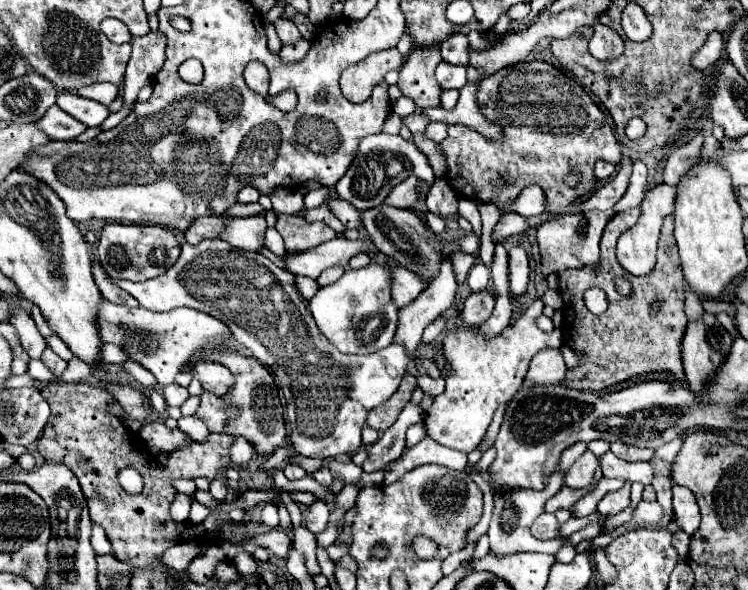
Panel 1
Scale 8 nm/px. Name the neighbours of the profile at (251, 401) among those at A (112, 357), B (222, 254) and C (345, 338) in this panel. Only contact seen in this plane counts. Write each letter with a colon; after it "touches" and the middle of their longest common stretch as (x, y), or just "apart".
A: apart
B: touches (266, 368)
C: apart

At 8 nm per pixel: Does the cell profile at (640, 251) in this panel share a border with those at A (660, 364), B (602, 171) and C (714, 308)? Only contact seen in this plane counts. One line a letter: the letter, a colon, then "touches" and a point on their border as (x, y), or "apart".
A: touches (656, 246)
B: apart
C: apart

